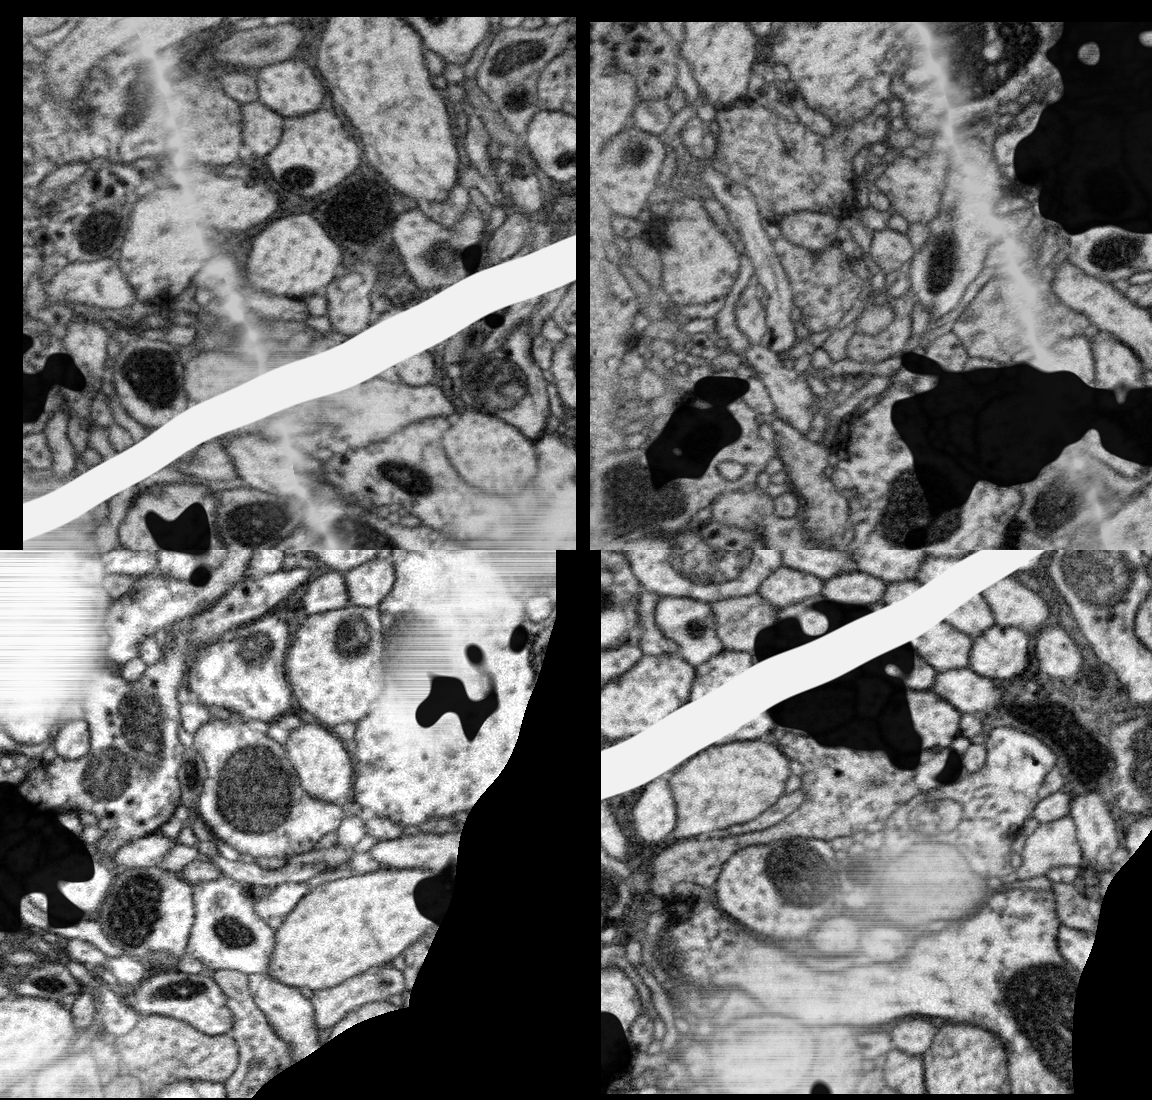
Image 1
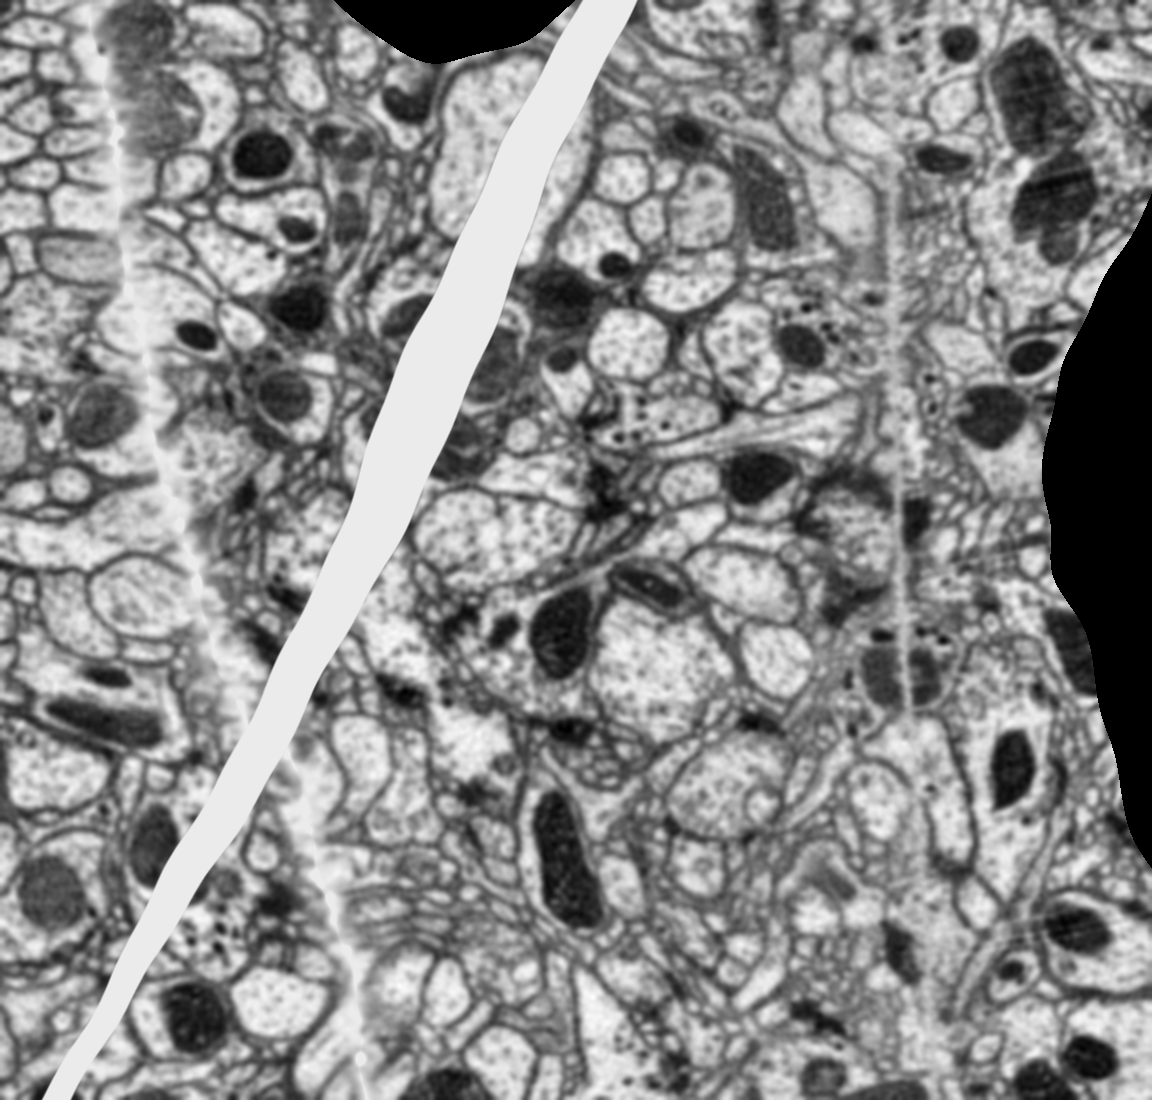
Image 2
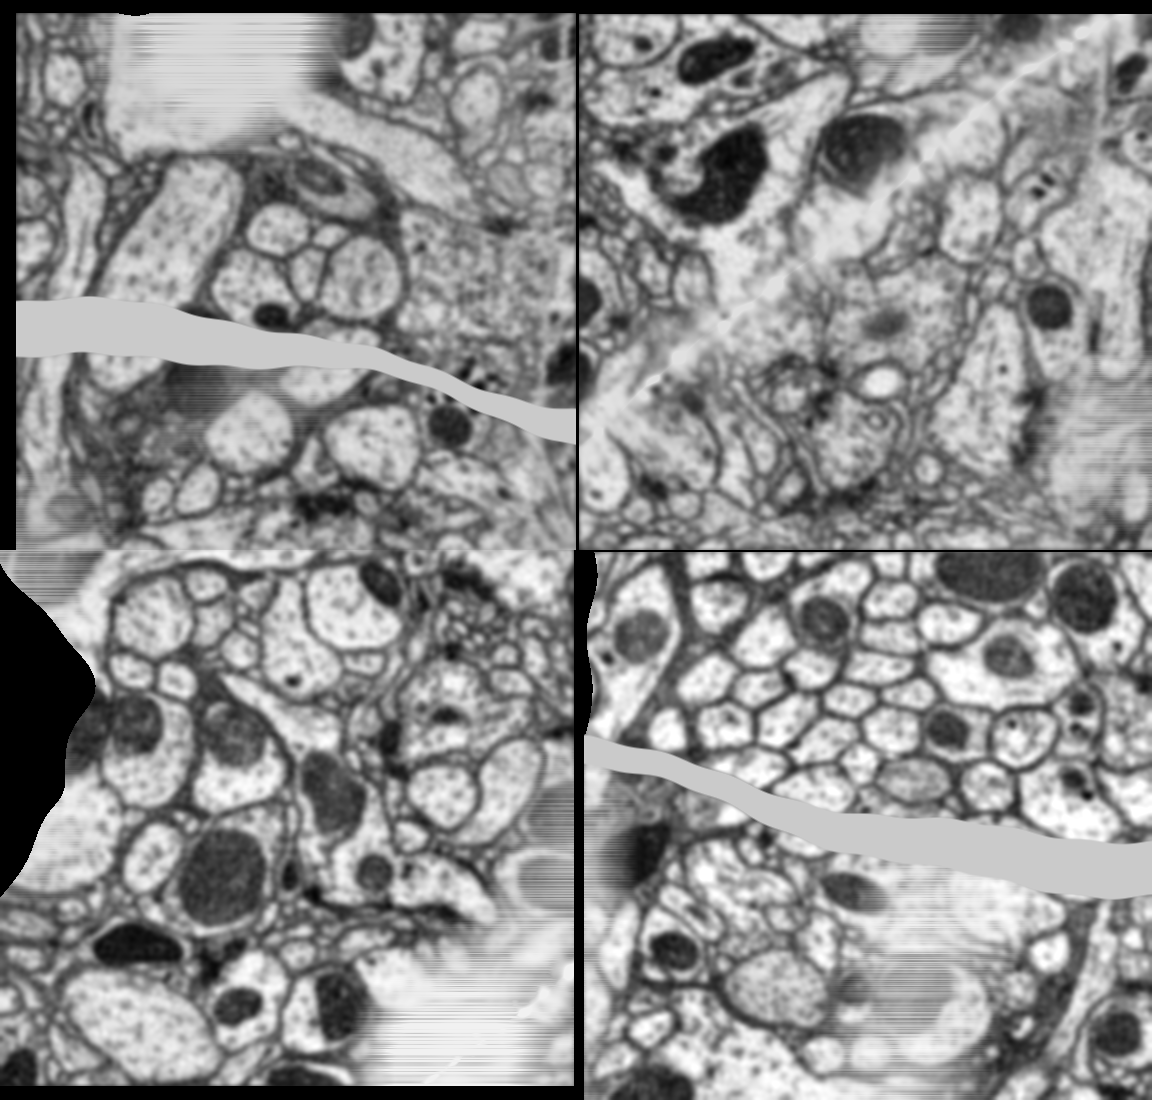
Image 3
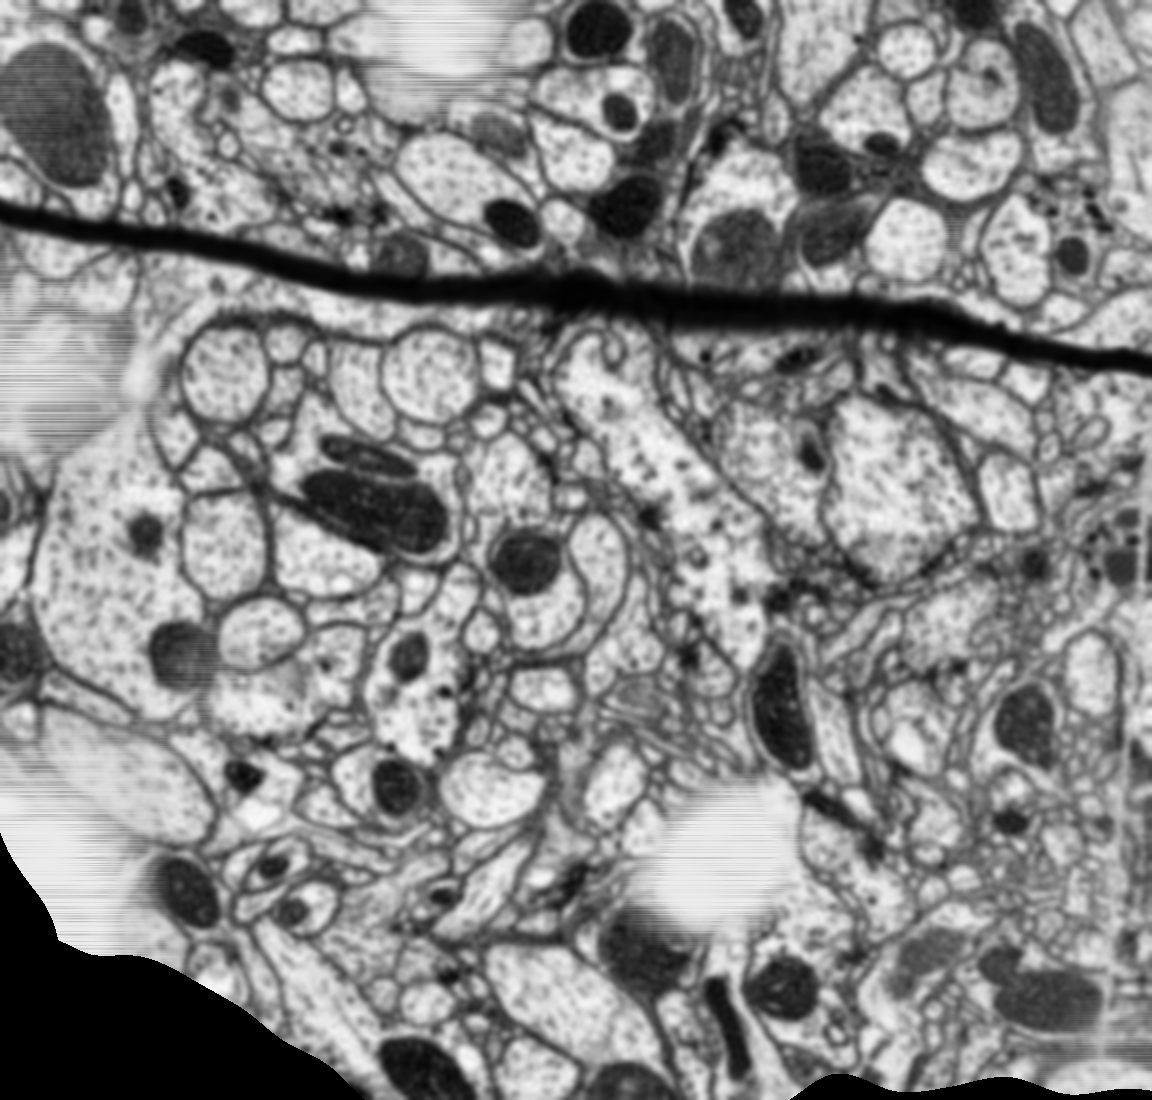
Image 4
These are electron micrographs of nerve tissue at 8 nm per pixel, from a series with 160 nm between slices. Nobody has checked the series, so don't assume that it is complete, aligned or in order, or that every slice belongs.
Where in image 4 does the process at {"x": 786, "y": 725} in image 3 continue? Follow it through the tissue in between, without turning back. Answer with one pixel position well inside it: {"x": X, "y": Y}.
{"x": 329, "y": 2}

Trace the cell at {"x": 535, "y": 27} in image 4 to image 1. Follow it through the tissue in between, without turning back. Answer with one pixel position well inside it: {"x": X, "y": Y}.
{"x": 690, "y": 624}

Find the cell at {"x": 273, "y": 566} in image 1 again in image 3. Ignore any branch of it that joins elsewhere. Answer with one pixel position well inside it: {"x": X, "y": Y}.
{"x": 240, "y": 652}

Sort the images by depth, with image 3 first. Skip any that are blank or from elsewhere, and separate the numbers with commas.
3, 1, 2, 4

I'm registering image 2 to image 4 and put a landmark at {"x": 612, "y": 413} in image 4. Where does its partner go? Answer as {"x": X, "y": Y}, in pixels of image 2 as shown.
{"x": 365, "y": 619}

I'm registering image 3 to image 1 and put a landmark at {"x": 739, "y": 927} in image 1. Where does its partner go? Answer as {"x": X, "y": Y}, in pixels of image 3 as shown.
{"x": 973, "y": 1047}

